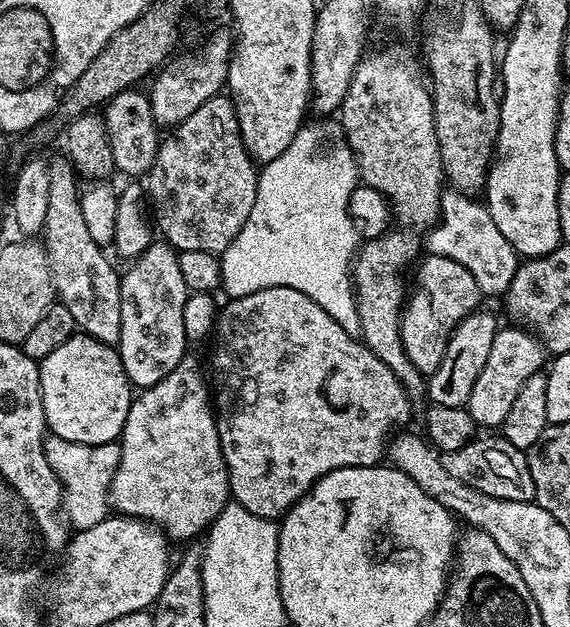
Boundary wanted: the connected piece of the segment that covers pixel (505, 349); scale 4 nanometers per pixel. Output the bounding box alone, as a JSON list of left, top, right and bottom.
[466,326,545,429]

